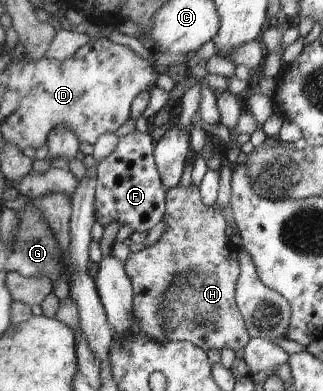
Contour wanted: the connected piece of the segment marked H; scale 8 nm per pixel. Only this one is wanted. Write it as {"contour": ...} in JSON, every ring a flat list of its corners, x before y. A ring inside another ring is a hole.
{"contour":[[191,183,188,188,178,185,167,190,163,221,168,225,160,240,141,251,130,252,123,262,134,291,134,316,142,332,152,340,191,342,207,351,231,348,236,352,244,348,250,336,235,301,235,288,240,276,239,250,226,236,228,223,223,212,206,206,198,187]]}

